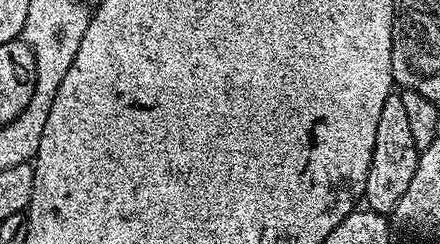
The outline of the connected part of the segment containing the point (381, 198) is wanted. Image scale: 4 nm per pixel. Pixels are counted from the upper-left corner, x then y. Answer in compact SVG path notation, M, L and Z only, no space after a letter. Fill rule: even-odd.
M392 91L381 107L381 116L377 118L377 143L373 147L373 159L369 163L369 179L365 179L365 191L362 200L366 208L384 215L394 214L401 195L413 180L413 171L417 171L421 150L413 143L413 134L409 128L409 115L401 104L399 93Z

